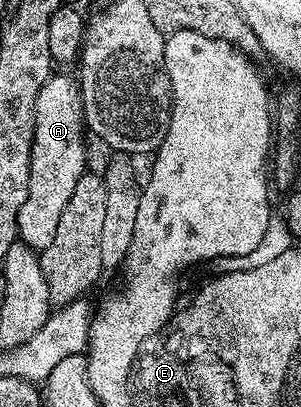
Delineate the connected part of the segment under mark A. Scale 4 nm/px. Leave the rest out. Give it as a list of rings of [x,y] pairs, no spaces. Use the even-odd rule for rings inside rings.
[[[53,74],[38,90],[38,99],[34,102],[34,138],[30,150],[30,186],[26,190],[26,202],[22,202],[22,210],[18,210],[16,234],[19,243],[42,250],[50,246],[58,231],[58,218],[62,218],[62,210],[66,210],[66,202],[70,202],[70,194],[74,194],[74,186],[78,186],[78,178],[85,175],[84,168],[84,103],[80,97],[80,86],[75,79]]]

